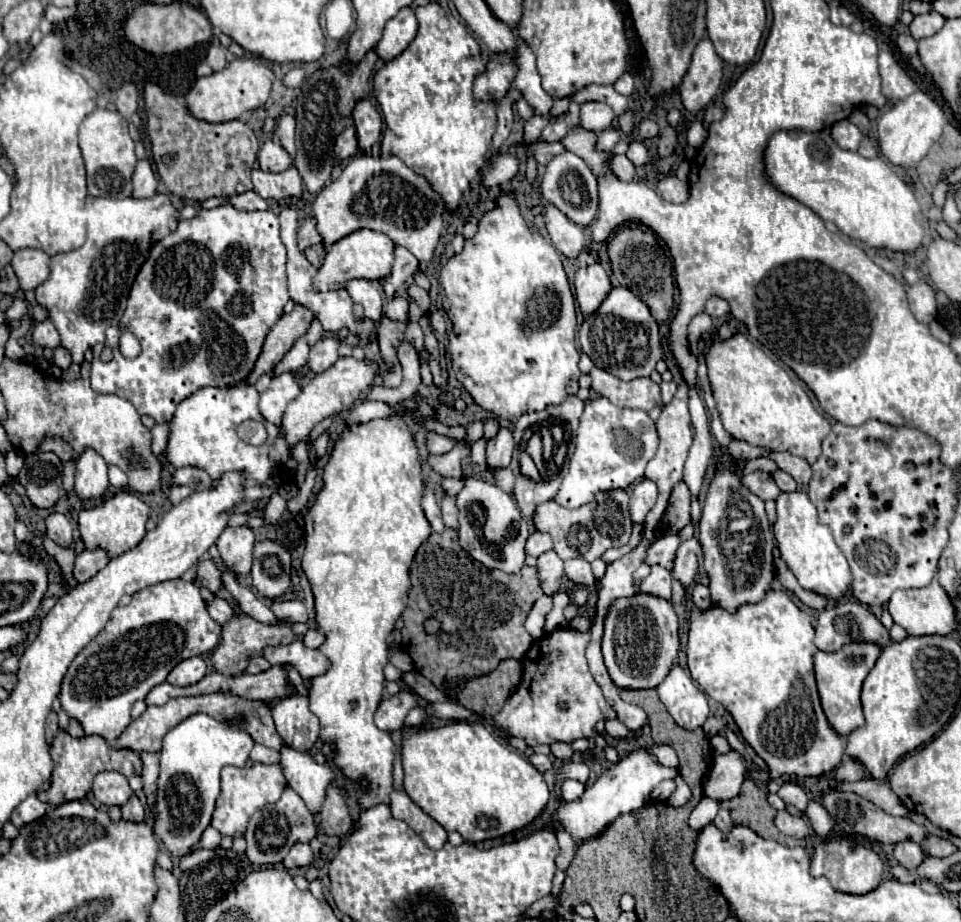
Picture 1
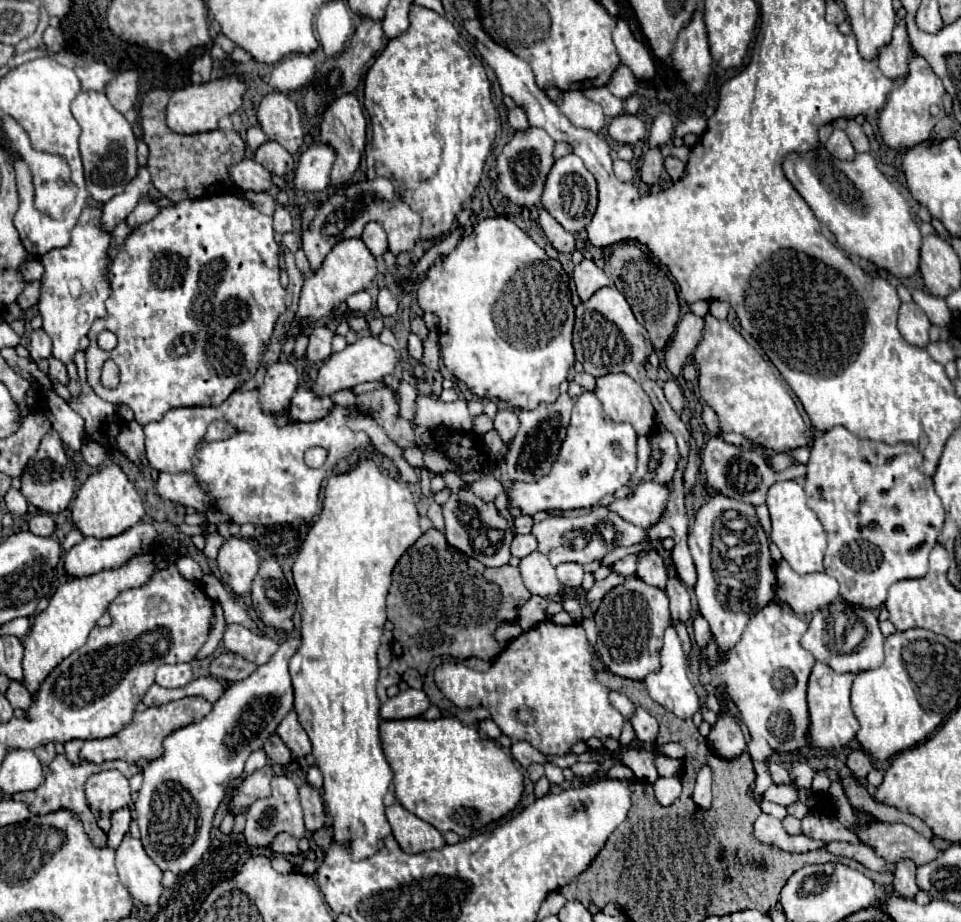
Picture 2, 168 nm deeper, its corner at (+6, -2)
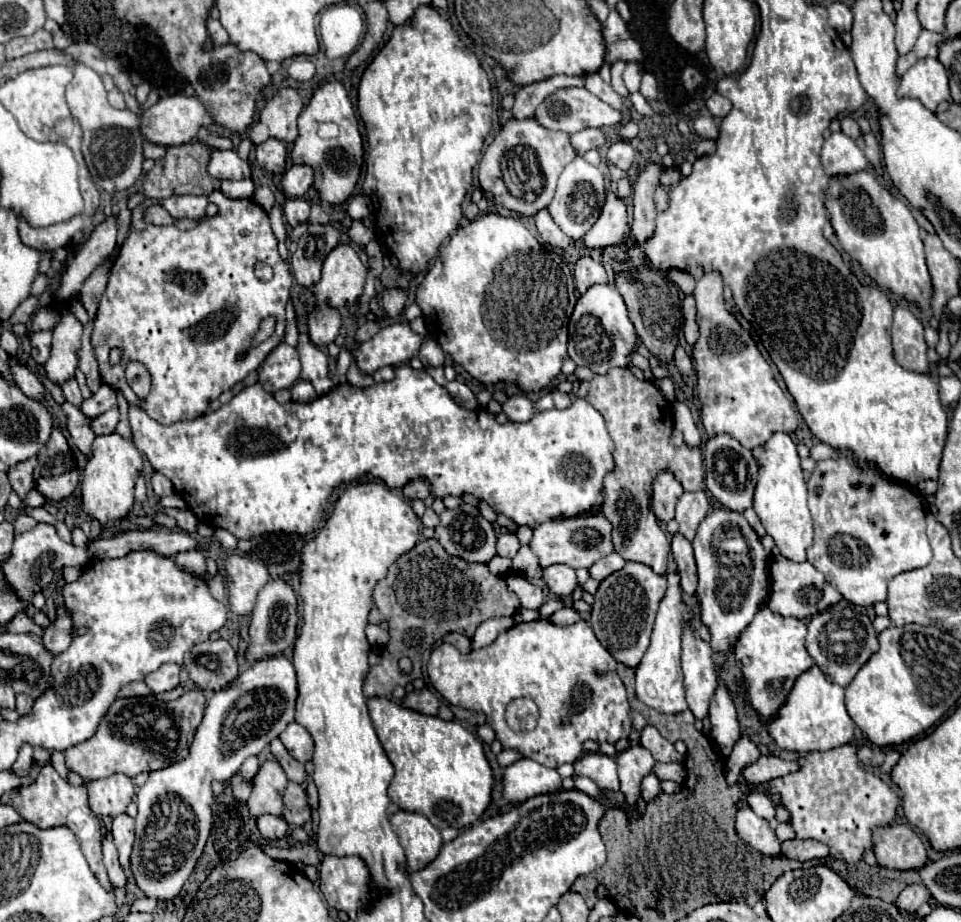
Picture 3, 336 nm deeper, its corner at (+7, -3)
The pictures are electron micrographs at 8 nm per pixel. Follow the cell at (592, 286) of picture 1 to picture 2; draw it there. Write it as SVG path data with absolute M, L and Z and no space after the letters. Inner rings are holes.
M584 258L580 264L576 264L574 282L576 282L576 290L582 302L586 302L598 288L610 286L610 280L604 274L604 270L600 270L590 258Z

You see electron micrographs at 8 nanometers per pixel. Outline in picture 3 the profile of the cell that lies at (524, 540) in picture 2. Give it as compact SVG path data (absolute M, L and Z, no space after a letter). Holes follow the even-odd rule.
M505 533L505 535L497 537L497 555L501 555L501 557L513 559L517 555L519 547L521 547L521 543L519 543L515 533Z

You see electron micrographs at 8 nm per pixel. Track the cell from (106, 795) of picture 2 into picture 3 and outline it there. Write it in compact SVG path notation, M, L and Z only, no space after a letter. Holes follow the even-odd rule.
M121 773L89 781L87 789L89 789L89 807L97 817L121 815L135 795L131 777Z

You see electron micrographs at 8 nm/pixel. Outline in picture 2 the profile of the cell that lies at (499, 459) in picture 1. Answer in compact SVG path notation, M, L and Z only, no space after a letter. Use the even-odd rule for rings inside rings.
M500 410L494 418L494 428L500 432L504 442L512 440L512 436L516 436L516 430L520 428L518 412L516 410Z

